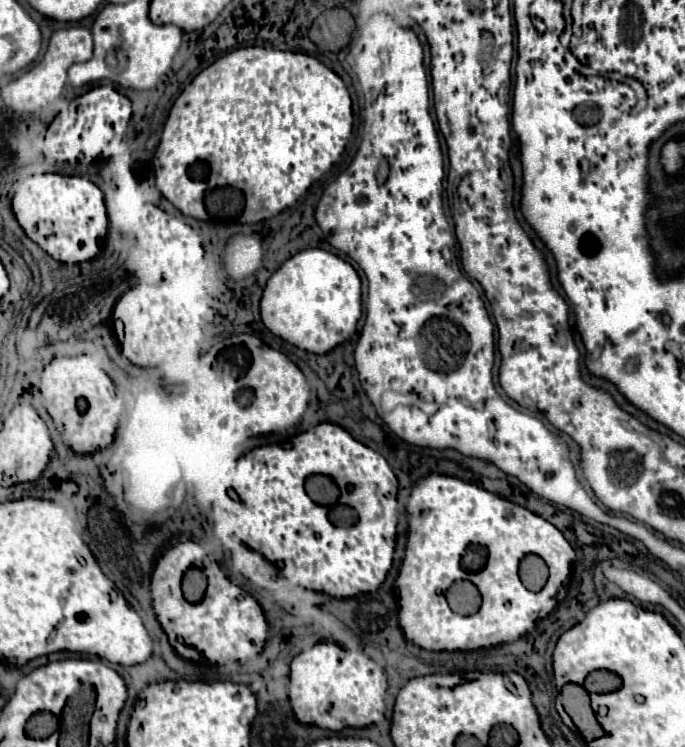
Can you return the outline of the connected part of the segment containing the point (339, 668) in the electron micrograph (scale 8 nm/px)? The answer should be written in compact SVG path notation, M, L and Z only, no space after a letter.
M317 643L291 661L289 699L301 723L341 731L343 727L373 725L385 711L387 679L383 669L363 653L347 651L337 643Z

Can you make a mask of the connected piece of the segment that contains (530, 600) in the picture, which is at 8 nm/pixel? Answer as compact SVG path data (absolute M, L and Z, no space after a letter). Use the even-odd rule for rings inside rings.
M431 473L413 487L407 511L409 539L395 585L399 587L399 625L405 637L415 645L429 651L471 651L511 643L513 627L515 639L523 637L539 619L547 617L555 609L555 605L565 597L567 583L570 582L572 568L576 562L575 551L557 527L553 527L539 515L531 513L529 509L511 503L491 491L485 491L483 487L467 483L459 477ZM527 553L543 557L549 565L549 581L539 593L525 589L517 575L519 561ZM457 579L469 579L471 583L477 583L483 597L483 603L477 613L461 617L449 609L445 601L445 591Z

